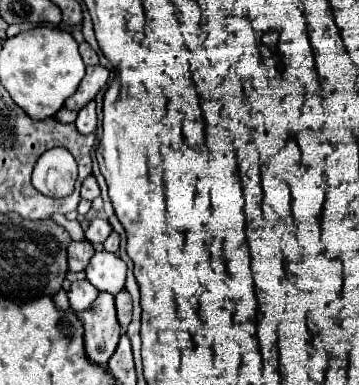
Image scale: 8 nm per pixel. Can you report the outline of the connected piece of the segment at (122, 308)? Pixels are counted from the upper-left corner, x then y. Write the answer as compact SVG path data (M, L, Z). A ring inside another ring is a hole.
M125 289L115 295L115 309L117 309L119 325L125 329L129 325L129 321L131 321L131 297L129 297L129 293Z

